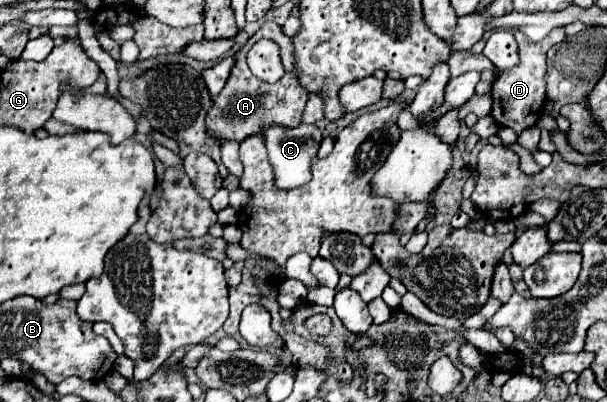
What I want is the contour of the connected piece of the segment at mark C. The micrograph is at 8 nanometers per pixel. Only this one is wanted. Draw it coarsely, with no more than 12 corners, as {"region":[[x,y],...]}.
{"region":[[264,124],[262,138],[282,190],[312,180],[322,132]]}

